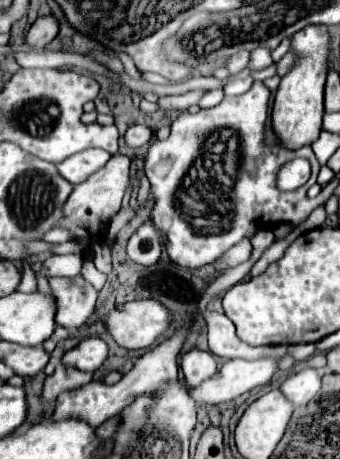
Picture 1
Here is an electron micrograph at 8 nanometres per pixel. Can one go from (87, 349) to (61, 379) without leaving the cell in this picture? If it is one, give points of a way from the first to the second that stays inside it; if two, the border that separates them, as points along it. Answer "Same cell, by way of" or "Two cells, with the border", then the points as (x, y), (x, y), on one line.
Two cells, with the border (60, 361), (63, 362), (67, 367), (79, 368), (81, 371), (93, 372), (95, 375)

